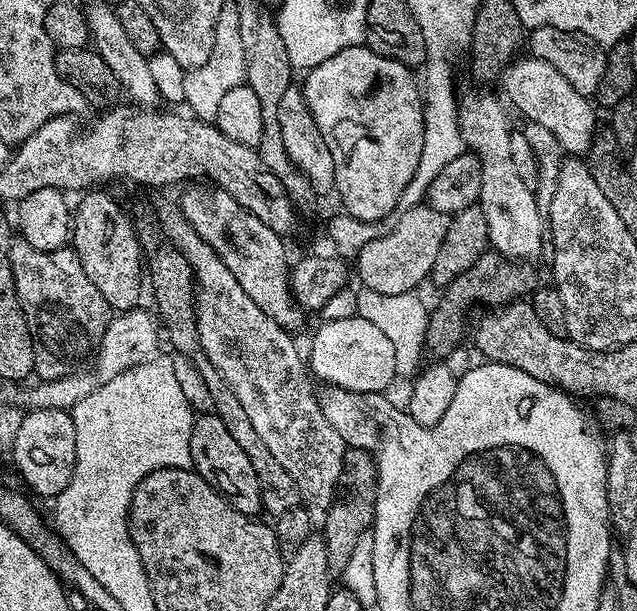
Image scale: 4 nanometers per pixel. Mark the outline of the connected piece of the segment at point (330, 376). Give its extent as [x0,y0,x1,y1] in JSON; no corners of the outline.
[307,314,397,393]

